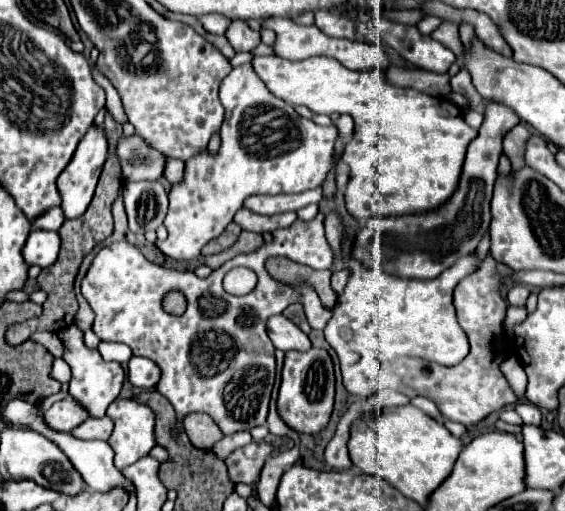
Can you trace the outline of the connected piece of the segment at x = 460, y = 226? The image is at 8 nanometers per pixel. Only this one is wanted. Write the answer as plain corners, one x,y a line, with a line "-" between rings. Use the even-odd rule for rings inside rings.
489,100
485,106
485,118
479,128
479,136
467,148
461,182
449,202
425,214
369,218
367,226
361,228
355,236
355,244
351,248
353,260
359,260
365,268
379,264
387,274
399,278
425,280
439,276
447,266
453,266
459,256
473,252
491,222
489,204
497,180
497,162
503,154
501,140
515,124
519,124
519,116
511,108
503,106
501,102

